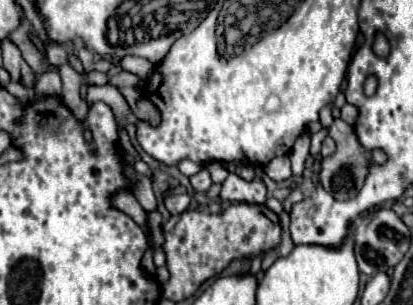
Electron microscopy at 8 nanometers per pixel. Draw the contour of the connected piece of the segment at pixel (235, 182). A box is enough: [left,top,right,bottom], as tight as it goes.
[219,168,265,204]

